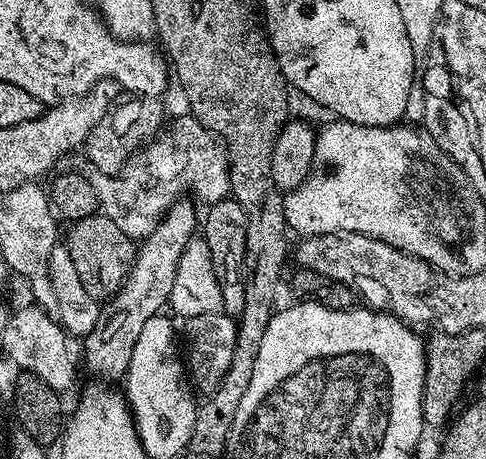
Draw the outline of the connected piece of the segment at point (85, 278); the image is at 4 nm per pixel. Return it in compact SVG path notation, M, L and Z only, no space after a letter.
M99 212L71 223L68 229L70 230L64 239L64 245L70 252L70 258L82 285L96 301L107 301L117 293L127 278L137 252L135 241L120 231L114 220Z

